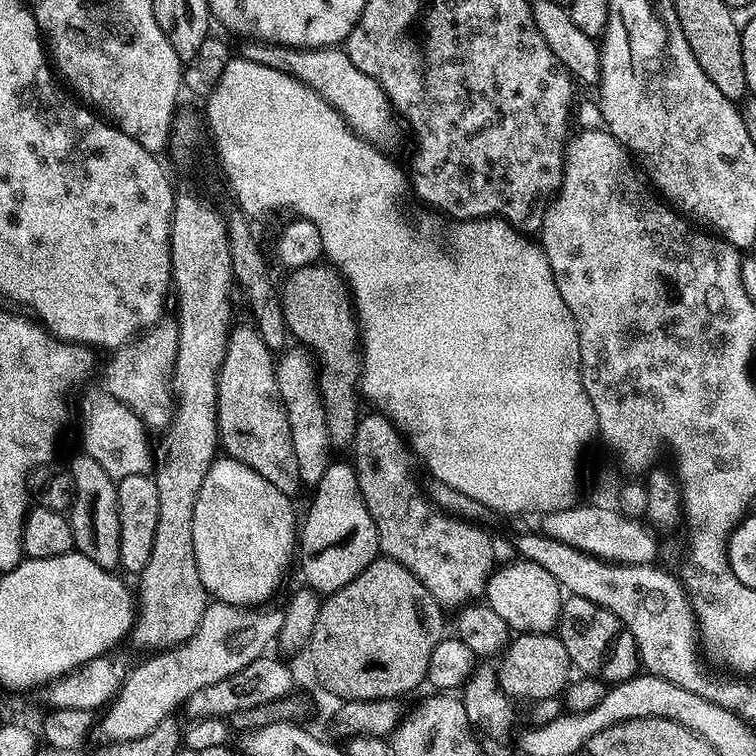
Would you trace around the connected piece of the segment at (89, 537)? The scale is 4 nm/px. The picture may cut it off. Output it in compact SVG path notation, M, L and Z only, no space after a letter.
M79 454L79 456L73 458L72 464L70 463L70 471L74 478L74 486L76 487L76 497L70 509L72 533L76 543L75 551L80 552L86 558L90 558L90 562L98 562L98 566L109 570L119 569L120 527L118 526L117 481L112 480L110 474L106 474L106 470L102 470L102 466L98 466L98 462L94 458L85 454Z

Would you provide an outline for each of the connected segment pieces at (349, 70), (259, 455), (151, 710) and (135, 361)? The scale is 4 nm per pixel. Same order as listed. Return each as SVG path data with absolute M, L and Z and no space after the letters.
M248 42L242 52L243 59L270 66L274 70L282 70L294 78L298 78L306 86L313 88L323 100L338 112L348 123L356 135L381 150L396 140L396 120L391 102L382 90L382 86L370 74L362 74L354 62L350 62L347 51L343 47L331 48L287 48L281 44Z
M250 326L235 327L228 338L228 349L224 355L224 365L221 366L216 378L216 427L218 429L218 444L224 448L229 457L262 474L270 486L278 486L278 490L295 494L302 488L298 474L298 458L294 458L294 438L290 434L290 422L280 400L280 391L276 381L276 365L274 352L261 339L259 331Z
M212 600L202 614L202 622L198 622L198 630L186 643L178 648L170 648L167 652L157 652L149 655L145 664L137 666L133 672L129 671L124 677L115 700L107 705L102 716L102 726L104 722L104 732L108 735L109 741L133 740L142 738L158 726L158 722L169 719L172 712L179 709L197 690L202 690L202 686L214 686L214 682L228 680L230 674L238 674L242 666L250 666L260 656L269 651L268 647L276 644L276 635L282 630L283 611L279 607L257 606L254 608L239 608L233 604L227 604L221 600Z
M152 326L111 353L112 361L104 368L104 388L107 395L130 406L134 414L151 429L167 429L174 415L172 371L176 365L176 351L180 329L172 326L163 332Z

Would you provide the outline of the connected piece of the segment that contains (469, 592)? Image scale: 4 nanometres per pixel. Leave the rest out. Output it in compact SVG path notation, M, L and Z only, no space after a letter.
M361 415L360 425L354 434L354 442L350 445L350 463L356 470L366 510L370 510L370 518L374 518L380 552L387 559L406 566L406 570L410 570L410 574L414 574L414 578L418 578L418 582L422 582L422 586L426 586L426 590L434 594L440 607L445 610L451 608L460 610L479 601L487 593L488 577L496 564L490 536L487 536L484 533L487 531L479 525L467 524L455 516L445 515L428 499L411 476L413 461L410 459L410 449L400 432L385 416L371 415Z

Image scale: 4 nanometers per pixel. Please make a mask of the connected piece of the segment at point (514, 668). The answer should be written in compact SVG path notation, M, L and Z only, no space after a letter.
M525 632L517 635L504 650L500 662L498 673L501 688L506 695L517 701L535 702L559 697L574 676L572 659L570 654L566 654L566 646L562 646L559 635L547 632Z

